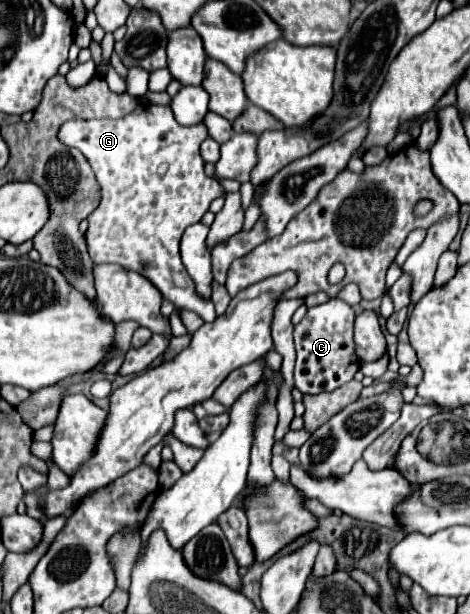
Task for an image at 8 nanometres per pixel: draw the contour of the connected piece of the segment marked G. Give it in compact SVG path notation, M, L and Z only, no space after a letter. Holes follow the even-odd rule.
M140 105L134 113L122 119L72 119L62 125L60 139L62 143L80 149L90 161L96 179L102 187L100 205L88 215L88 231L86 243L88 253L94 263L118 263L130 271L140 273L164 295L164 299L172 301L178 309L188 309L198 313L204 321L214 321L214 303L202 295L198 295L196 285L184 271L180 261L180 237L184 229L192 223L198 223L202 215L208 211L210 201L224 195L224 189L218 181L206 177L204 161L200 157L200 143L208 137L208 129L204 123L184 127L174 119L170 107L162 105ZM174 275L182 275L186 287L178 287L174 283Z

